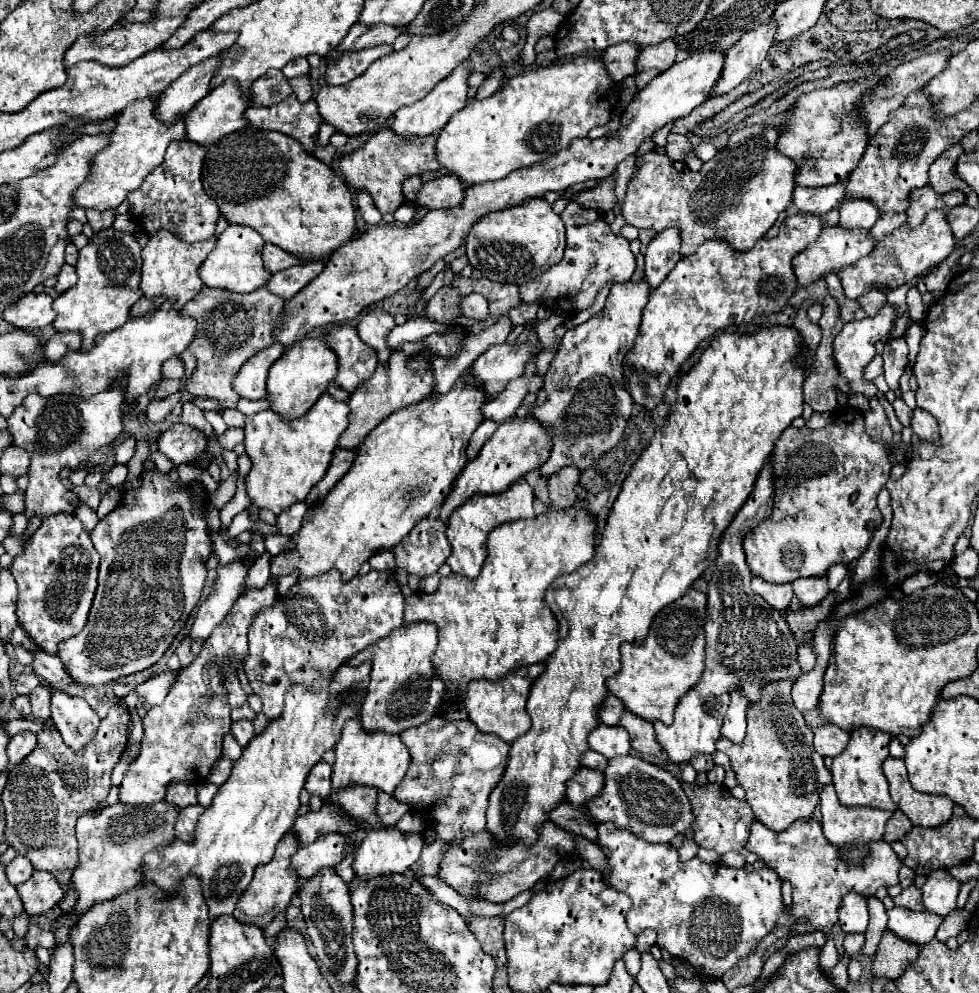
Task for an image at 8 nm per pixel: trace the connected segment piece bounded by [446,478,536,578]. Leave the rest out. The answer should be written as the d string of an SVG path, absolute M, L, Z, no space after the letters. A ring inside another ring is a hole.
M520 478L502 494L488 494L488 496L476 494L470 500L466 500L460 508L456 508L456 512L452 512L452 516L448 520L448 528L446 528L446 536L452 546L452 554L448 558L448 566L452 568L452 572L460 574L460 576L476 578L480 574L482 562L486 558L488 534L496 526L500 526L508 520L534 518L536 514L534 514L532 502L534 502L534 492L532 492L530 484L524 478Z

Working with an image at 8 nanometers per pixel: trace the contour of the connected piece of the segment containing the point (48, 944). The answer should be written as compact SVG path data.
M28 926L28 932L26 932L26 946L30 948L30 950L38 950L38 948L52 948L54 946L54 934L48 930L43 930L42 928L38 928L38 926Z

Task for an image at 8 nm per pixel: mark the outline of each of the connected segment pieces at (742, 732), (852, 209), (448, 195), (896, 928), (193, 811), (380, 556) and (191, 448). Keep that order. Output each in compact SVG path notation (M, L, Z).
M740 692L730 694L730 708L724 716L724 724L720 728L722 736L732 740L732 742L744 742L746 736L746 710L748 710L748 700Z
M844 198L840 206L840 222L838 226L844 230L870 230L878 220L876 206L864 202L862 198Z
M442 176L432 182L424 182L416 194L416 200L406 200L406 204L412 204L414 210L418 212L420 208L426 208L426 210L452 208L460 204L462 198L464 198L462 184L456 182L456 178L452 176Z
M900 906L888 910L888 930L916 944L930 942L940 922L942 922L940 916L932 916L928 912L912 912Z
M200 804L186 806L180 810L178 820L176 820L176 838L178 840L186 840L186 842L194 840L194 830L196 830L196 824L198 824L198 818L202 812L204 812L204 806L200 806Z
M390 550L376 552L376 554L374 554L374 556L368 560L368 564L370 564L372 568L376 568L376 570L390 570L390 572L394 572L394 570L396 570L394 554L392 554Z
M174 424L158 438L158 452L170 458L176 466L198 458L206 450L206 438L200 430L188 424Z

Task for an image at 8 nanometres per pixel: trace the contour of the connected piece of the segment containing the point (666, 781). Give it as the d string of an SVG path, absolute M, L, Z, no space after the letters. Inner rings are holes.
M632 754L612 758L604 770L602 792L586 804L596 822L614 822L646 842L670 842L676 834L686 832L694 822L694 812L680 782L664 768L648 764Z

